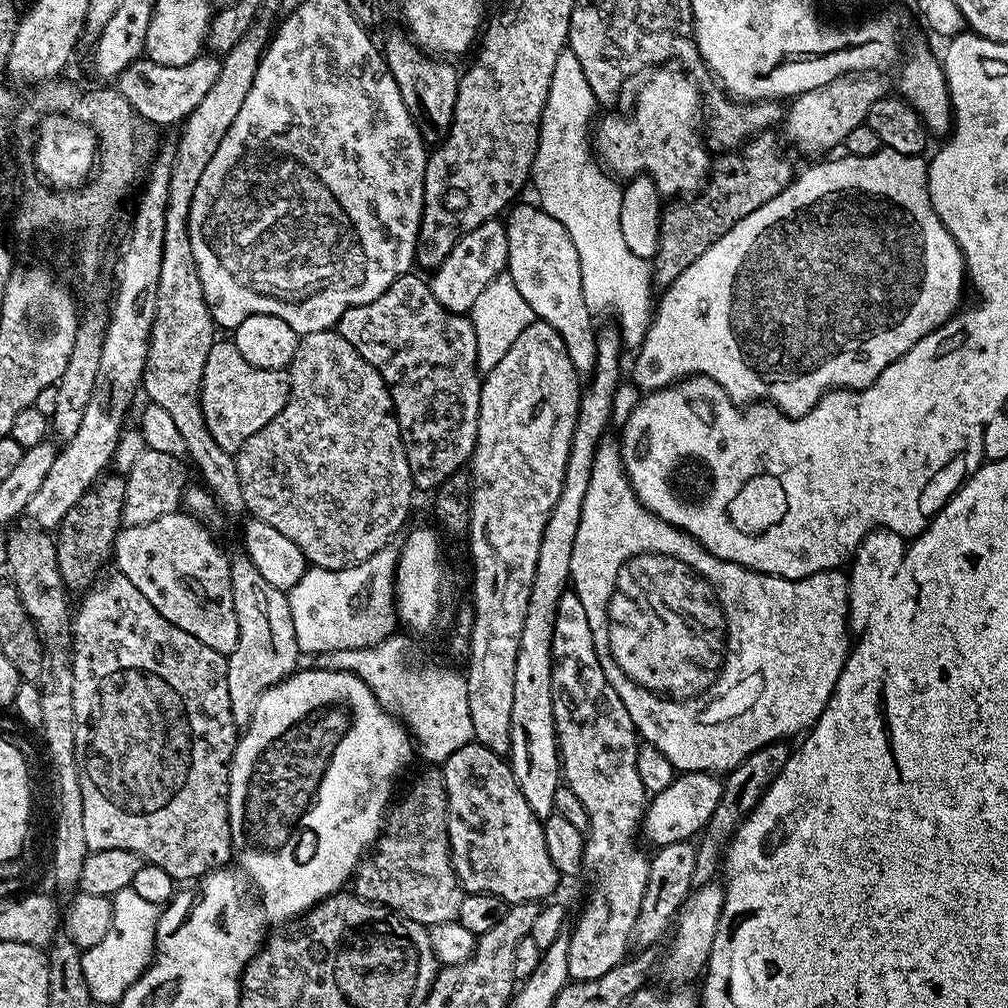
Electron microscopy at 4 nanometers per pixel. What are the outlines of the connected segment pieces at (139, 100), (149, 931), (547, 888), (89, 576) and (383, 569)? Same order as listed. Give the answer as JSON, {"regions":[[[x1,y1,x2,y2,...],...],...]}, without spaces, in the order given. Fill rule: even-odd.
{"regions":[[[201,54,193,58,189,64,174,66,173,64,159,64,147,58,130,62,118,77,120,93,127,98,130,106,142,114,151,124,176,124,187,120,188,115,206,98,210,86,218,82,218,70,221,57,216,54]],[[133,888,118,890,110,898,112,925,102,934,102,940,83,949,80,961,82,974,93,1001,97,1005,115,1006,126,990,148,969,156,946,157,905,143,900]],[[471,742,456,750,450,758,446,758,442,763,442,775,444,777,446,802,448,803,448,849,452,851,452,865,465,893,485,892,491,896,497,896,498,899,507,902,509,905,540,902,548,898,543,898,543,896,550,895,562,883,562,877,554,866,554,862,550,862,550,854,546,851,544,825,530,810,530,806,526,806,526,798,522,798,522,790,518,790,518,782,512,777,512,765,508,763,507,759,498,755,494,750,486,750,486,746]],[[105,474,74,502,74,510,62,518,55,533,56,561,65,585,69,589,85,589,101,575,100,567,109,563,116,533,122,527,122,506,126,496,126,479,120,474]],[[389,546,370,554,362,562,335,572,325,568,309,567,295,586,286,592,290,606,290,618,294,618,294,634,298,638,301,653,317,654,326,651,350,650,374,647,397,631,396,610,396,562,398,552]]]}

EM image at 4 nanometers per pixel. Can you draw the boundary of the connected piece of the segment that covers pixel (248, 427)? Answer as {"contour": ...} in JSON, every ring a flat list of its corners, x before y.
{"contour":[[217,339,212,343,206,358,206,370,202,374,200,401,206,426,222,450,233,454,239,452,246,438,258,434,258,430,262,430,262,426,266,426,266,422,286,406,289,398,290,378,285,369,259,368,246,362,231,339]]}

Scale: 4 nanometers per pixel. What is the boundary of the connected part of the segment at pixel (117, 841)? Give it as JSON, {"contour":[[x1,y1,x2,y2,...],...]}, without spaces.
{"contour":[[113,571,109,580,100,578,83,593,80,609,72,618,72,673,74,674,74,718,76,719,76,762,80,765,82,786,82,823,86,829,86,842,91,851,134,850,149,864,162,866,173,880,199,881,200,877,216,868,223,868,233,859,232,835,228,821,228,775,232,755,238,739,237,725,232,723,230,686,226,686,228,658,225,653,210,650,194,634,182,630,179,624,166,622,150,602,120,572]]}

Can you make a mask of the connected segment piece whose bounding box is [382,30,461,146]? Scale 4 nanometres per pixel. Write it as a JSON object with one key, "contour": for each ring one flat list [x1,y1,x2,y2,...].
{"contour":[[407,31,392,32,382,40,384,60,388,64,394,82,398,82,398,94,406,102,410,118,418,126,420,137,425,145,435,146,444,139,450,130,454,118,454,102,458,102,458,86,461,73,456,72,455,63,444,58,437,58,413,42]]}

